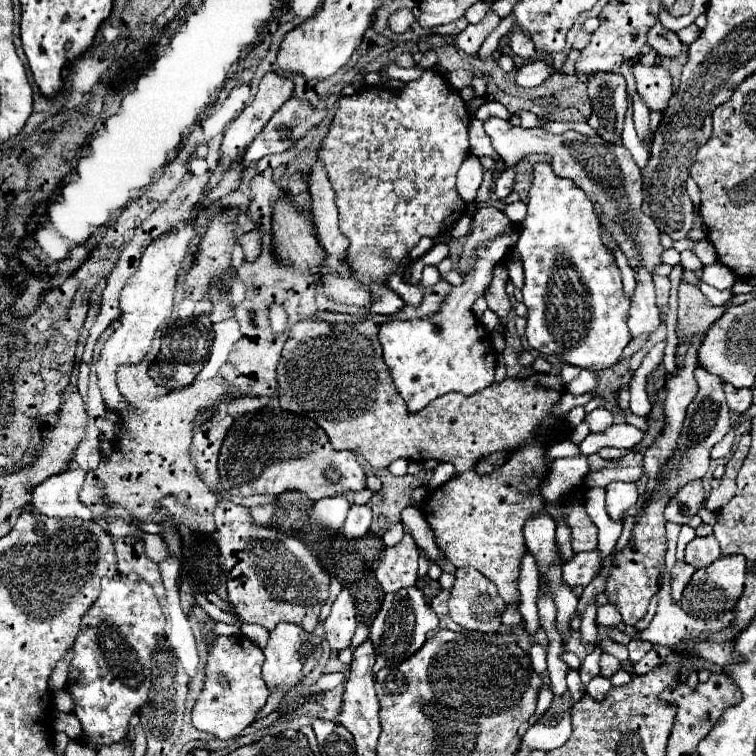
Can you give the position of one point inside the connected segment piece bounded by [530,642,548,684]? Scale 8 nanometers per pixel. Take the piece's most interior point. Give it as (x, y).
(537, 653)

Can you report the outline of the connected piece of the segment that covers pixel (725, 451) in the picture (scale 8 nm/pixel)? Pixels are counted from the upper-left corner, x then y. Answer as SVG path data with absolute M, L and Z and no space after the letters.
M734 430L728 432L728 436L724 436L724 440L720 444L716 444L710 452L710 456L716 460L716 458L728 458L732 454L732 442L734 442Z

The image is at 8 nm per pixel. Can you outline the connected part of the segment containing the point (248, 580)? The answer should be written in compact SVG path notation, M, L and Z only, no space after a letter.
M220 500L216 510L218 548L224 558L228 600L240 622L260 624L272 630L280 622L292 622L314 632L320 610L330 596L330 576L322 570L308 548L292 536L252 522L246 506Z

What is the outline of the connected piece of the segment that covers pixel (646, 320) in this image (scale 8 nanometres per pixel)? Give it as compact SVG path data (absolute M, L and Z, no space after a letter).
M642 266L636 274L636 288L632 296L632 306L628 310L628 328L632 332L632 338L648 332L652 334L660 324L660 310L656 306L656 294L654 294L654 282L648 270Z

